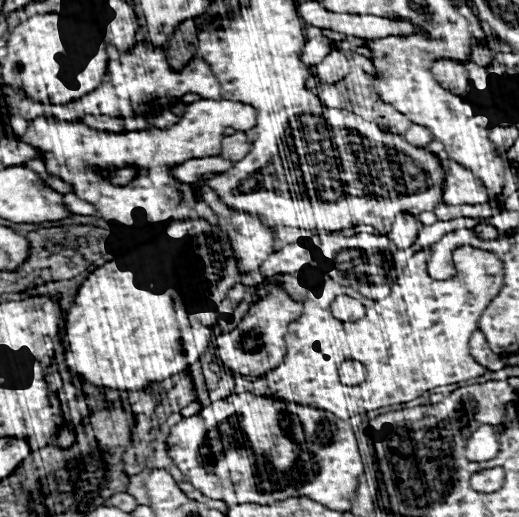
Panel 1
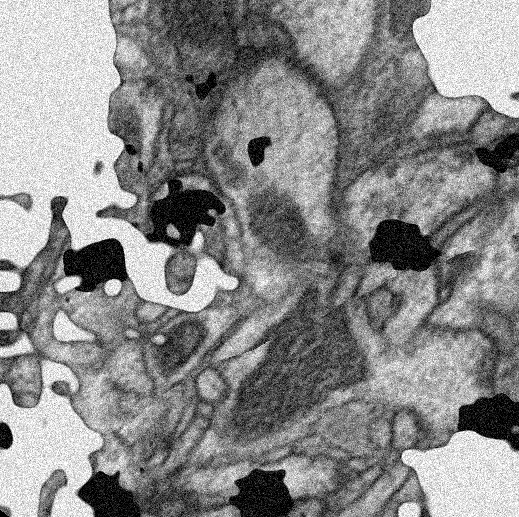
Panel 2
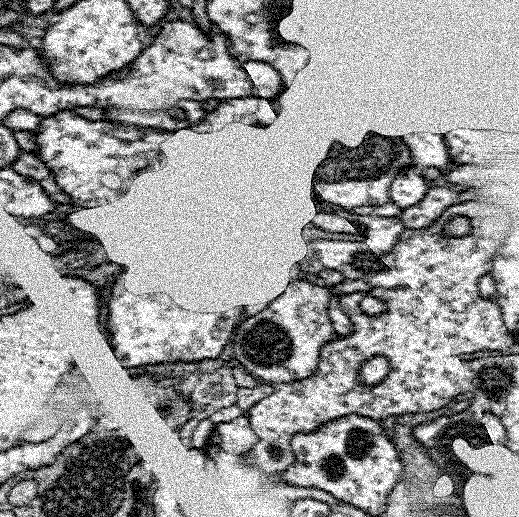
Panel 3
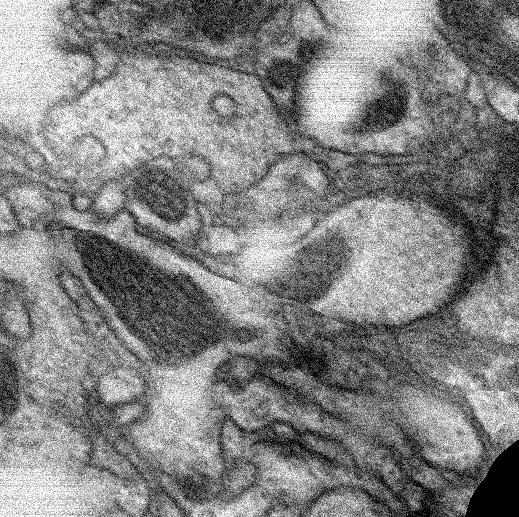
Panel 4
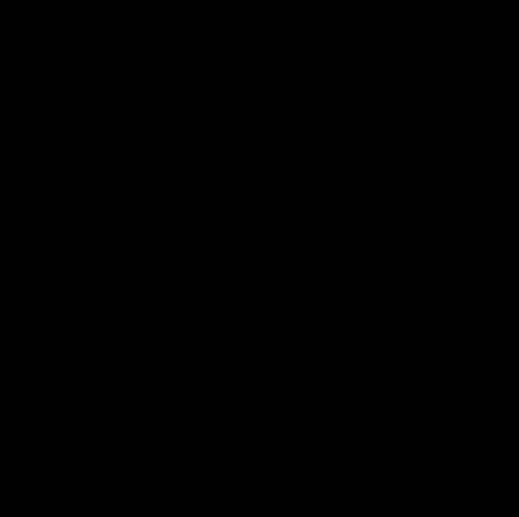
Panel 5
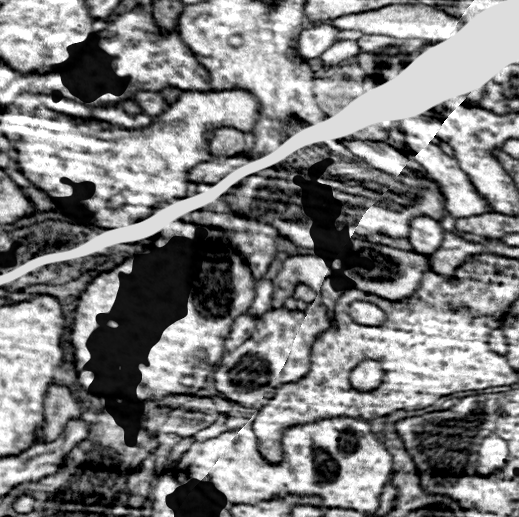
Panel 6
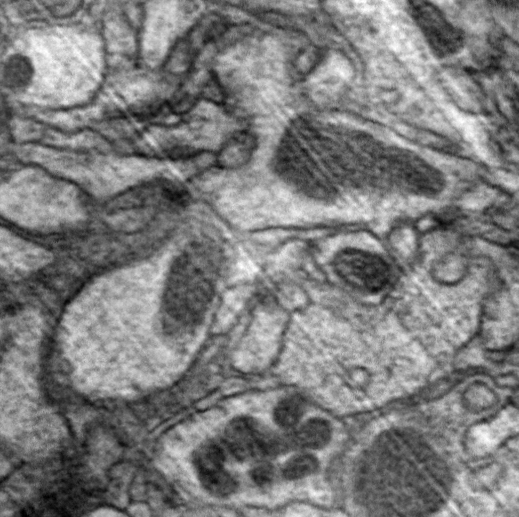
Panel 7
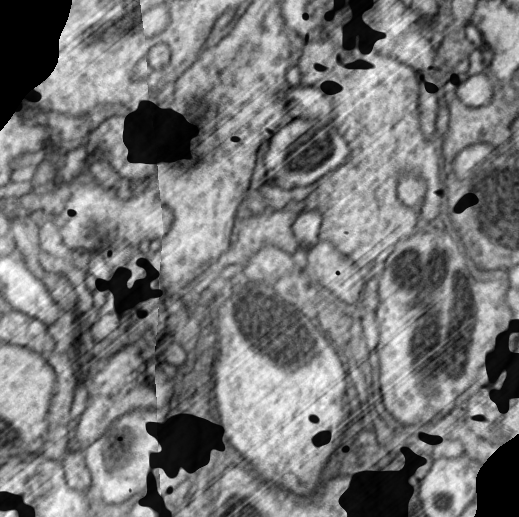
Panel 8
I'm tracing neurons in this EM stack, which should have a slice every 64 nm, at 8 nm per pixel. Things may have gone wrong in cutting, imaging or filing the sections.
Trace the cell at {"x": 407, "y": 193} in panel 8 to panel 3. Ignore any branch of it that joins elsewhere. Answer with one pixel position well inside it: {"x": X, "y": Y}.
{"x": 373, "y": 372}

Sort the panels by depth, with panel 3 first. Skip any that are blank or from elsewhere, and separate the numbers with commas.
3, 6, 2, 1, 4, 7, 8

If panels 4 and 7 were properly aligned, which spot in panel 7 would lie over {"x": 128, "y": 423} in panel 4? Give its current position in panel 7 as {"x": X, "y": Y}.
{"x": 304, "y": 47}

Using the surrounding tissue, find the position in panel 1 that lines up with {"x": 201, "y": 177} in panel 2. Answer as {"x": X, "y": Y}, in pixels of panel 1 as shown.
{"x": 216, "y": 348}

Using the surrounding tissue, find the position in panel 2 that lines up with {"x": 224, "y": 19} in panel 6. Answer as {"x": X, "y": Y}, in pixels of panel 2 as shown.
{"x": 469, "y": 379}

